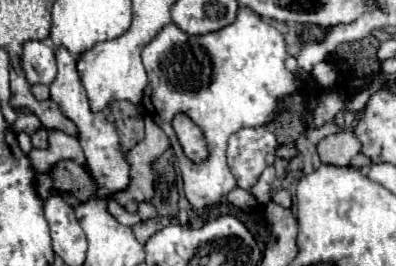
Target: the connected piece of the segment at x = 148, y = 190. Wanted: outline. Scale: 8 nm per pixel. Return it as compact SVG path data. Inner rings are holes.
M146 114L146 136L140 144L136 144L128 154L128 162L132 166L130 170L130 186L124 192L118 192L114 200L126 208L128 212L136 214L138 204L150 202L154 196L154 170L152 164L158 160L160 154L170 146L168 136L156 126L156 122Z

